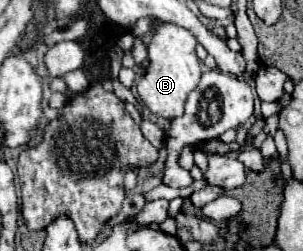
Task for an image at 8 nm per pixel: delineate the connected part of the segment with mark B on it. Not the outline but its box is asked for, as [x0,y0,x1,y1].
[137,24,201,120]

